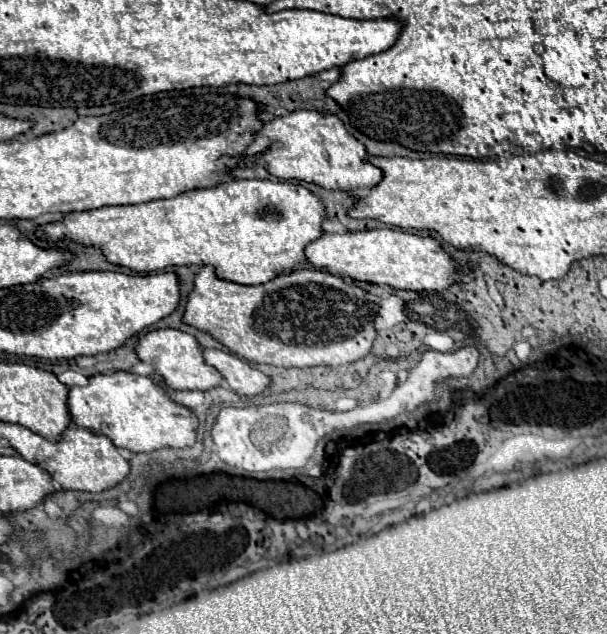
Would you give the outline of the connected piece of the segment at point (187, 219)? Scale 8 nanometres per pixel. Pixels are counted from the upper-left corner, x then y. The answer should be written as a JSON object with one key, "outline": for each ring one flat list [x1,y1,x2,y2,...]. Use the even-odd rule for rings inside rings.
{"outline":[[231,179,217,187,185,191,171,199,157,199,139,205,111,205,71,213,59,221,41,225,37,237,51,241,69,237,83,245,97,245,103,249,111,263,129,267,137,273,161,271,175,265,213,265,221,279,243,285,263,285,277,275,291,273,297,265,307,263,305,247,323,235,325,219,325,203,299,183,269,179]]}

